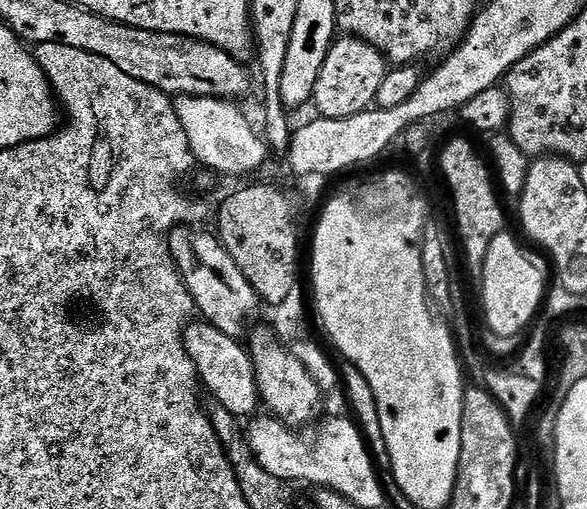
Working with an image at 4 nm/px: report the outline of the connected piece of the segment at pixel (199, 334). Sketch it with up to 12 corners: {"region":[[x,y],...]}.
{"region":[[207,322],[183,333],[185,357],[230,414],[258,406],[249,355]]}

